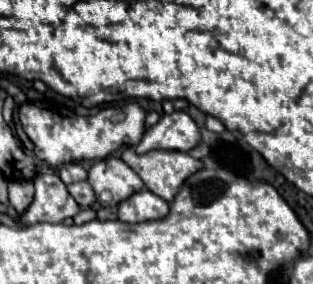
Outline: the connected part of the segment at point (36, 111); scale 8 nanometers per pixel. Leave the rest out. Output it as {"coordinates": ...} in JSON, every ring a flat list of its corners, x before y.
{"coordinates":[[34,102,20,106,20,124,26,136,34,142,34,154,50,166,62,166,66,162,82,162,108,158,122,148,134,148,144,134,146,112,138,102,130,102,122,108,104,108,94,116,60,116]]}

